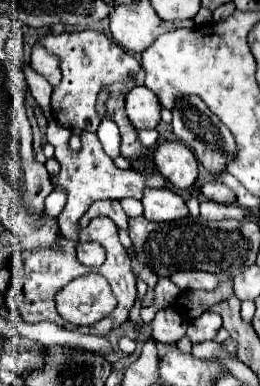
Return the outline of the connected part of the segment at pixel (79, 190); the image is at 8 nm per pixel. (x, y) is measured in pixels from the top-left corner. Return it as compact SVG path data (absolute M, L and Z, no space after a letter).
M54 119L49 121L46 140L54 147L54 158L60 162L61 166L60 174L54 176L52 182L68 190L68 202L66 202L62 214L58 216L58 222L60 222L62 236L66 236L68 240L76 240L76 242L78 242L78 232L80 232L80 226L78 226L80 218L88 212L92 202L106 200L106 198L122 200L126 196L134 196L136 200L140 200L144 188L162 188L164 182L166 182L160 174L152 172L150 166L148 166L148 170L142 170L142 172L116 168L112 158L108 158L108 154L104 154L104 148L98 142L95 133L82 131L80 138L82 143L81 150L68 154L68 128L60 126Z

